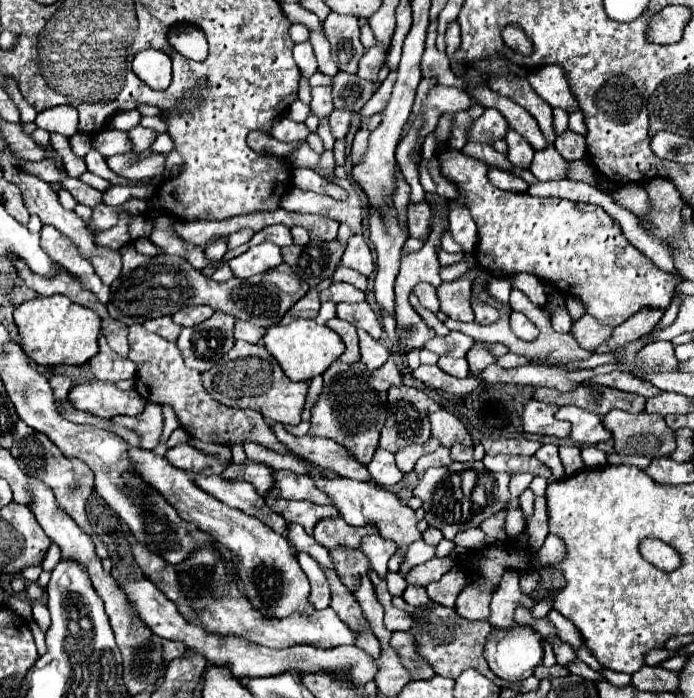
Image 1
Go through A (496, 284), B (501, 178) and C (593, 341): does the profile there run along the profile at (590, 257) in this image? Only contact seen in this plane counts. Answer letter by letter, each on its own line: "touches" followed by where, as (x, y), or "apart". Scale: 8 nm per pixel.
A: touches (501, 277)
B: touches (501, 188)
C: touches (598, 321)

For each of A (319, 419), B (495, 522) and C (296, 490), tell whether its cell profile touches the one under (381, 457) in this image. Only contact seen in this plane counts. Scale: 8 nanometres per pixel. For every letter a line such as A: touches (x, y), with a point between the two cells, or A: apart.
A: touches (373, 456)
B: apart
C: apart

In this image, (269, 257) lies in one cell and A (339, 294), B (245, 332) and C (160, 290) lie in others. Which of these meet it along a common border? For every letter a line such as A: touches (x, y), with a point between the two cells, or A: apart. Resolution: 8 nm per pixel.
A: apart
B: apart
C: touches (243, 278)

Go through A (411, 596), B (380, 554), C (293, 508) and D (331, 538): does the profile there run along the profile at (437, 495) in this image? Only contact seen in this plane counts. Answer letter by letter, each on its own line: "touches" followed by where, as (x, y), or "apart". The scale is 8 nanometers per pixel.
A: apart
B: apart
C: apart
D: apart

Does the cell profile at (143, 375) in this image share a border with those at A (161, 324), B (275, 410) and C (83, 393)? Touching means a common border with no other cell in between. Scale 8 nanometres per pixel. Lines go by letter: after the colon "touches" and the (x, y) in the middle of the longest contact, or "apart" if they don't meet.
A: touches (157, 334)
B: touches (230, 406)
C: touches (140, 394)

